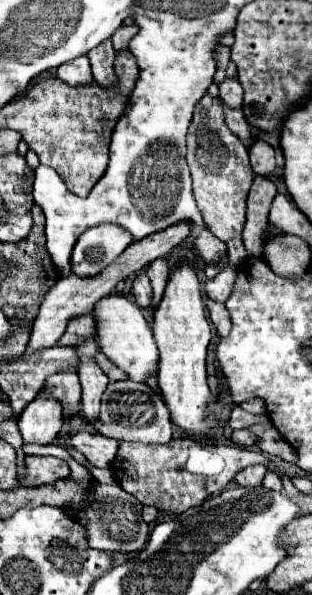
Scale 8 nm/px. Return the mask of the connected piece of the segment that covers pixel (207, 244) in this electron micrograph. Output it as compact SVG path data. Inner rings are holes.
M201 230L193 246L205 264L219 264L221 258L227 254L227 246L219 238L215 238L209 230Z

